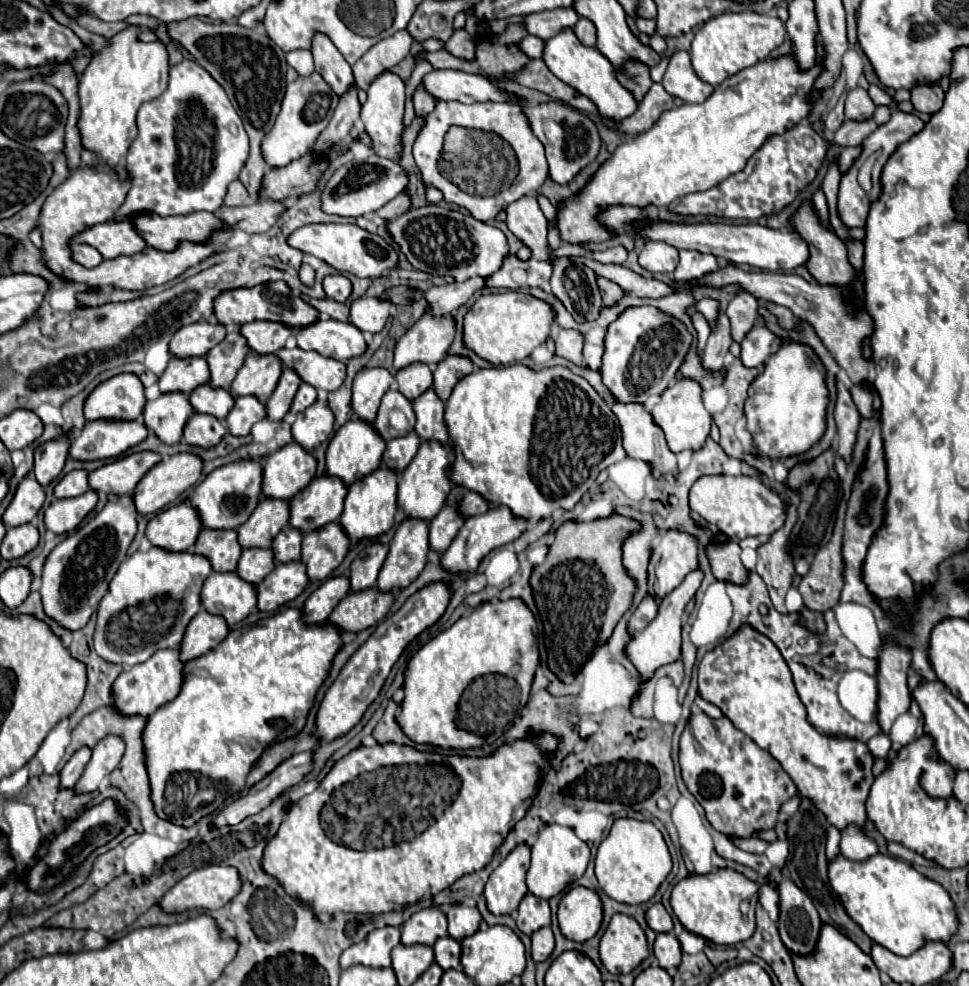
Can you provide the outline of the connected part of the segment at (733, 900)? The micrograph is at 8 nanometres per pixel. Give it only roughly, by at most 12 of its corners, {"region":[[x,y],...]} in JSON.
{"region":[[735,869],[689,875],[671,891],[687,931],[735,945],[755,931],[739,901],[759,883]]}

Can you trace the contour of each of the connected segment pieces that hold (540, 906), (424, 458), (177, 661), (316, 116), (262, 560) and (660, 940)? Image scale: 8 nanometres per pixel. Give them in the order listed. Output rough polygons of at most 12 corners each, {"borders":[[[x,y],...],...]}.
{"borders":[[[527,893],[517,909],[517,927],[531,935],[551,925],[549,903]],[[423,441],[399,477],[407,517],[431,521],[451,491],[451,441]],[[159,649],[115,685],[123,715],[151,715],[185,677],[177,649]],[[319,73],[287,85],[261,143],[283,167],[317,141],[337,107]],[[243,549],[237,573],[257,585],[275,567],[275,551]],[[659,933],[653,953],[663,969],[681,963],[673,933]]]}

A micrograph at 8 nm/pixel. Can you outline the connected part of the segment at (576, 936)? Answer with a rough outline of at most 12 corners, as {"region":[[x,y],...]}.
{"region":[[573,887],[559,903],[571,941],[597,935],[603,919],[593,889]]}

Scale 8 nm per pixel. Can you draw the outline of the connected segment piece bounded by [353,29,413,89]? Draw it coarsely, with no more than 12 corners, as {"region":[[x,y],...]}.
{"region":[[407,29],[373,45],[355,65],[359,89],[409,55]]}

